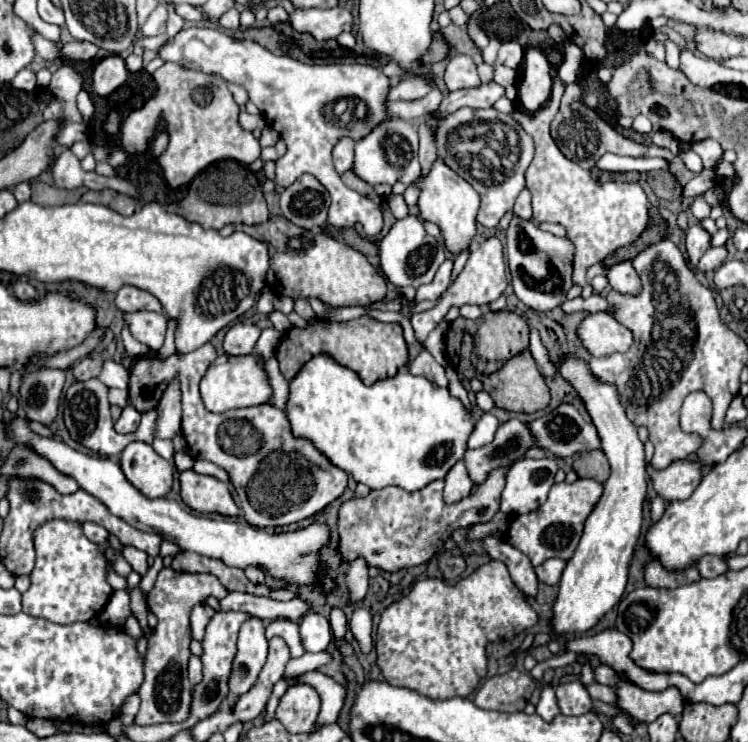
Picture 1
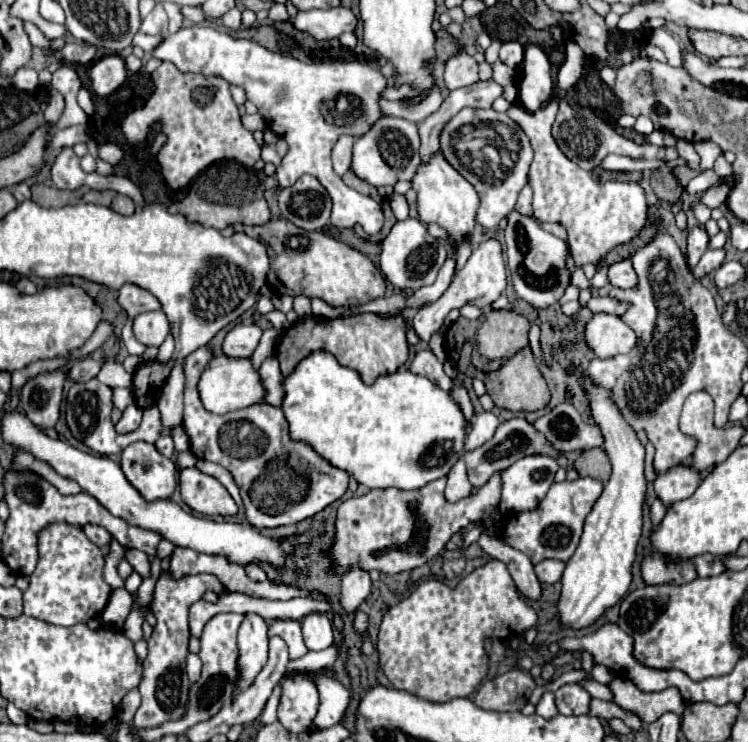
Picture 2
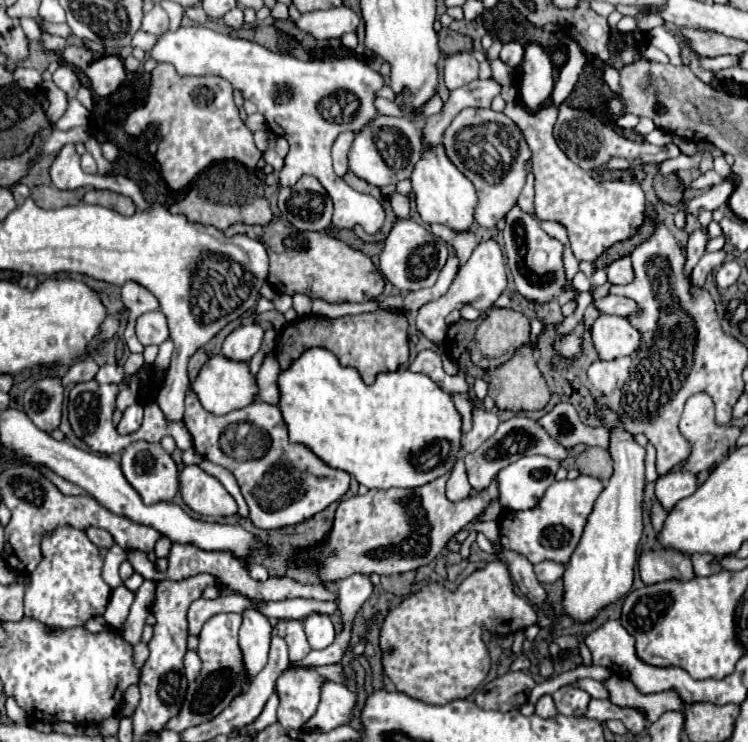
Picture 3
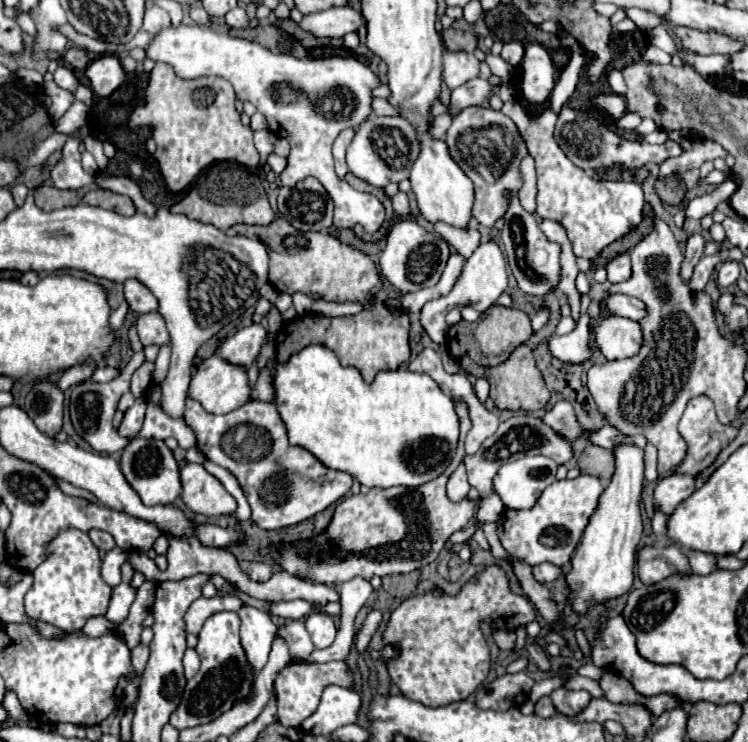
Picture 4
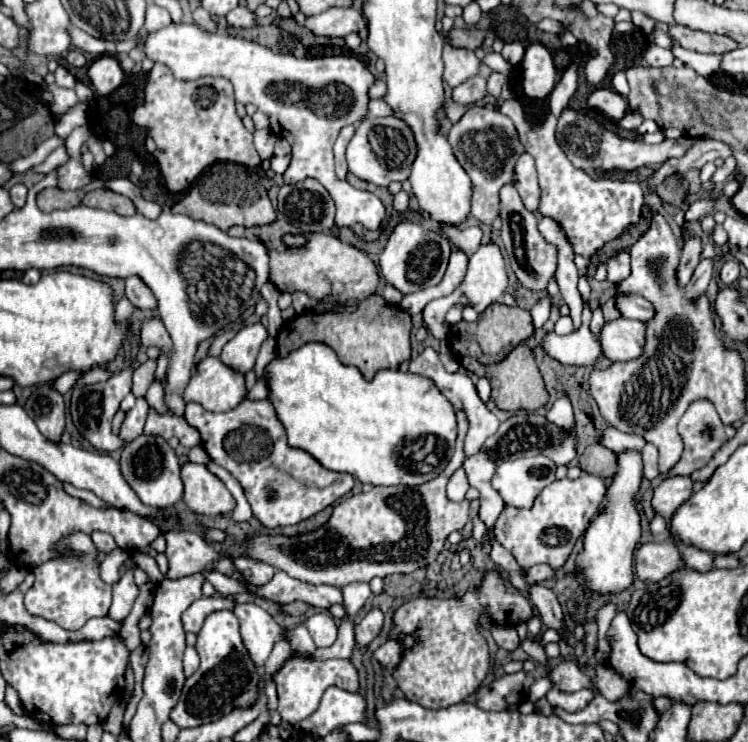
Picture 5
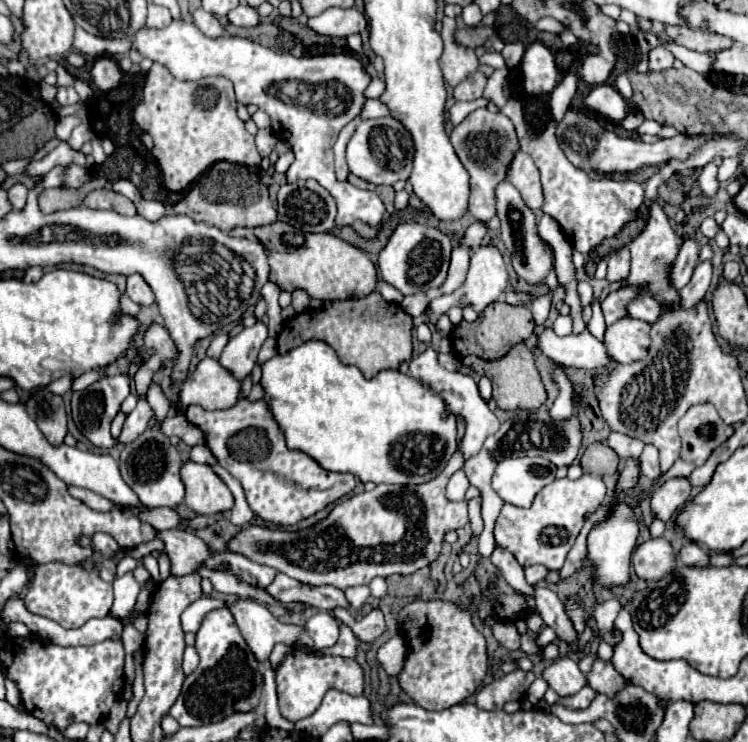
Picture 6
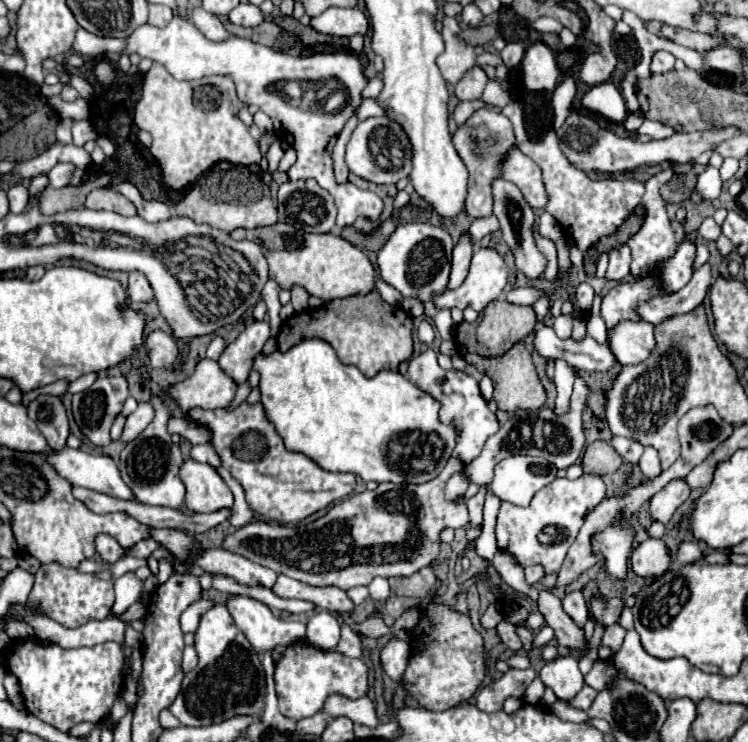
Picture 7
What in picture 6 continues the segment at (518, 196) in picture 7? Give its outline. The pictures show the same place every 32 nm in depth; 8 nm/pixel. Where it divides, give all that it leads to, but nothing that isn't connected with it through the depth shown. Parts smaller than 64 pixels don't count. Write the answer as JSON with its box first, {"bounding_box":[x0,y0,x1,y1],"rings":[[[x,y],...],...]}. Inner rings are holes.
{"bounding_box":[496,182,554,286],"rings":[[[502,182],[498,186],[496,198],[498,198],[498,206],[496,206],[498,212],[496,214],[498,214],[500,222],[502,222],[502,228],[500,228],[502,230],[502,240],[506,244],[506,250],[512,256],[514,272],[518,274],[518,278],[522,278],[530,286],[544,284],[550,270],[554,268],[554,252],[540,238],[540,234],[536,230],[536,218],[534,218],[532,210],[524,204],[520,192],[510,182]]]}

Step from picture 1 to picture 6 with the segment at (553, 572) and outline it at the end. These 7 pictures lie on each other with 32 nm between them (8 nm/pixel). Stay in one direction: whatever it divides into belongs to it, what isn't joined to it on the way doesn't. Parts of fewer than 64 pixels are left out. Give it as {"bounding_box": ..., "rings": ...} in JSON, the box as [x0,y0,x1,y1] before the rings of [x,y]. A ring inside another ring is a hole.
{"bounding_box":[526,566,548,586],"rings":[[[528,566],[526,568],[526,582],[532,584],[532,586],[542,582],[546,576],[548,576],[548,568],[546,566]]]}

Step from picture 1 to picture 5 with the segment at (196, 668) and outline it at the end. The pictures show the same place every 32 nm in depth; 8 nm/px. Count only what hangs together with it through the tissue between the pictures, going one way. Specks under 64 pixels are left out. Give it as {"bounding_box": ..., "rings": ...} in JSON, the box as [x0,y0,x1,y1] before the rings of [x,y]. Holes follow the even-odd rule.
{"bounding_box":[184,648,200,676],"rings":[[[186,648],[186,652],[184,652],[184,672],[186,672],[186,676],[192,676],[196,672],[198,664],[200,664],[198,652],[194,648]]]}

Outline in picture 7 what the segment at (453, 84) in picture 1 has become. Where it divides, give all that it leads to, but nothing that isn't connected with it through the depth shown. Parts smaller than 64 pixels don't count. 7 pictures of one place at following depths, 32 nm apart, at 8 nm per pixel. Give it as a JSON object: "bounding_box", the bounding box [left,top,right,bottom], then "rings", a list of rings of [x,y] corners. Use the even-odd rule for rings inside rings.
{"bounding_box":[438,18,476,84],"rings":[[[446,18],[442,21],[442,38],[446,50],[438,58],[440,72],[448,84],[456,84],[468,70],[476,66],[476,52],[470,44],[460,38],[460,26],[456,18]]]}

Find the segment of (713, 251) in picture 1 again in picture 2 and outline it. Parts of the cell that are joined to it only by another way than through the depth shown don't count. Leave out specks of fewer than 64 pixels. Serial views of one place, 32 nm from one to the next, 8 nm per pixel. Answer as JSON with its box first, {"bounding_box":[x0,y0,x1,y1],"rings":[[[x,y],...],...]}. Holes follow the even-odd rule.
{"bounding_box":[692,248,726,278],"rings":[[[718,248],[718,250],[706,250],[706,254],[700,258],[698,266],[692,270],[696,278],[700,276],[706,276],[710,270],[714,270],[718,264],[724,262],[724,256],[726,256],[726,250],[724,248]]]}

